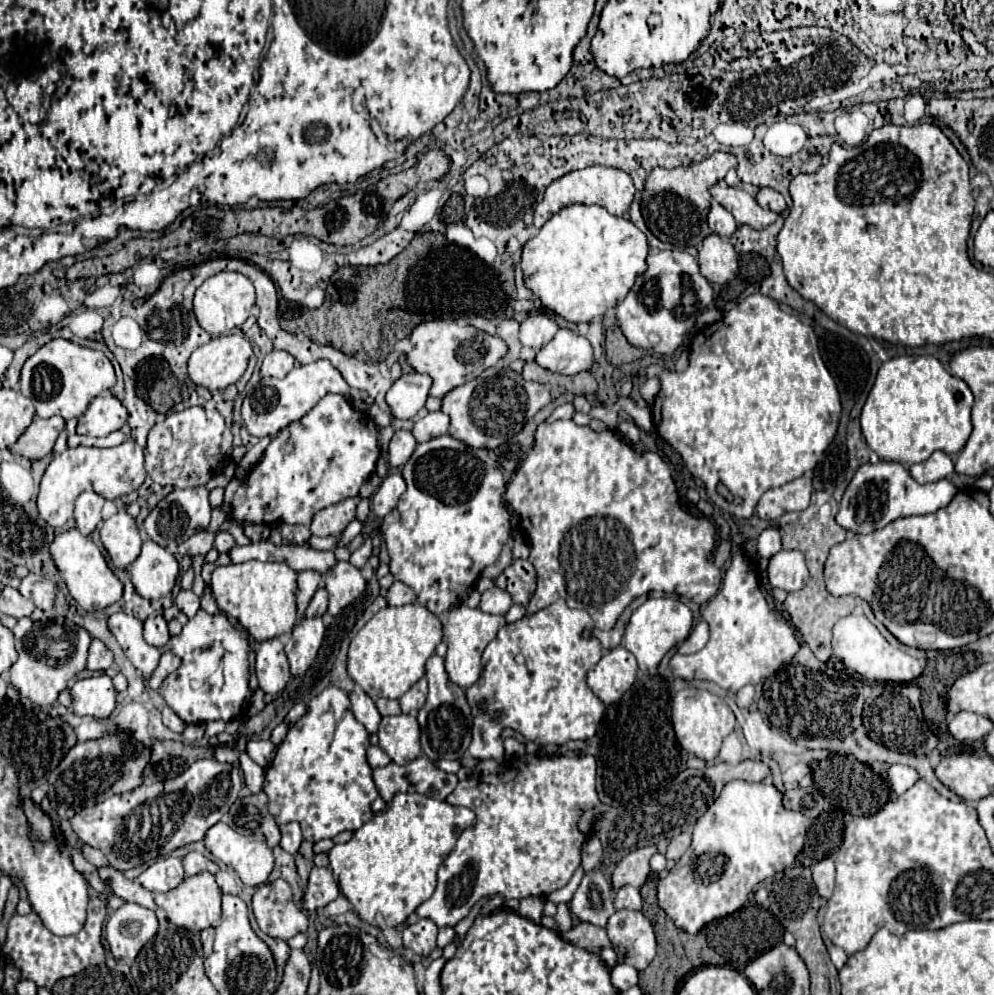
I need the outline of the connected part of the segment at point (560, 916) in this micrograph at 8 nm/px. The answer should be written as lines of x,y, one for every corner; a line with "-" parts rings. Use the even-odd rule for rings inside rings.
566,903
558,904
555,920
558,920
558,928
560,928
562,932
566,932
568,928
573,927
573,920
570,914
568,904

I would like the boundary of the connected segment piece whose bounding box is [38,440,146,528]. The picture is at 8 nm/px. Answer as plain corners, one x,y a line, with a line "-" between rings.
126,440
122,446
106,450
86,446
68,448
66,452
52,458
42,476
38,492
38,512
52,528
60,528
70,520
74,502
80,492
92,490
104,496
106,500
116,500
118,496
136,490
144,482
144,478
146,478
144,452
134,440

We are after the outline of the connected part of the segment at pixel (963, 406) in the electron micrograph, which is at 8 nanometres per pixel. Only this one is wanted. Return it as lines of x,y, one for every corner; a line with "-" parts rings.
900,356
884,362
876,374
876,382
868,394
868,400
862,408
862,434
868,446
880,456
880,460
894,460
902,464
916,464
930,458
934,450
946,454
960,452
972,432
970,410
974,396
966,382
950,376
944,366
934,356

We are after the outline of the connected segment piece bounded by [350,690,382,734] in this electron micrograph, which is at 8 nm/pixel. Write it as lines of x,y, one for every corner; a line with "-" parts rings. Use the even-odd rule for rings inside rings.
354,690
354,692
350,694
350,702
352,702
352,712
354,712
356,720
358,720
370,734
374,734
374,732
378,730
378,724
380,724
380,718
382,718
382,716
378,714
376,706
374,706
374,700
372,700
366,692

